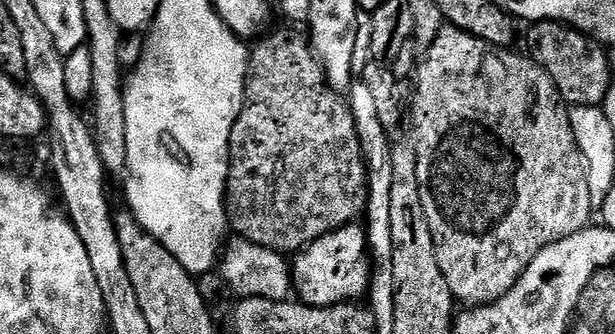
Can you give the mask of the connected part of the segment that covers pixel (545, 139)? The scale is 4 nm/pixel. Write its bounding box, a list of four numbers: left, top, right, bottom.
[412,27,594,307]

